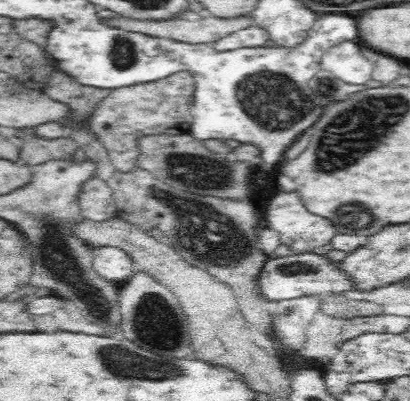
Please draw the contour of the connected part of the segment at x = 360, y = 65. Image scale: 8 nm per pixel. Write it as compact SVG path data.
M348 41L327 49L320 56L320 67L324 71L334 73L338 79L342 79L348 85L366 85L370 81L370 61L364 59L358 51L360 47L354 47Z

